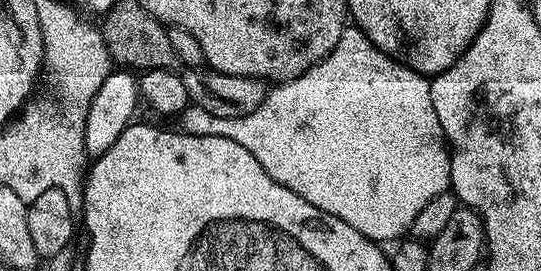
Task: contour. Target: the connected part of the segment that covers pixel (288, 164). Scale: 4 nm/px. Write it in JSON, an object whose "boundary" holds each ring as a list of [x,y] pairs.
{"boundary":[[[354,26],[344,27],[337,46],[305,74],[272,87],[253,114],[245,114],[245,118],[217,118],[209,110],[188,106],[177,123],[189,136],[220,136],[245,146],[261,162],[269,178],[376,242],[398,241],[417,214],[451,186],[451,153],[437,110],[433,110],[431,80],[377,50]]]}

